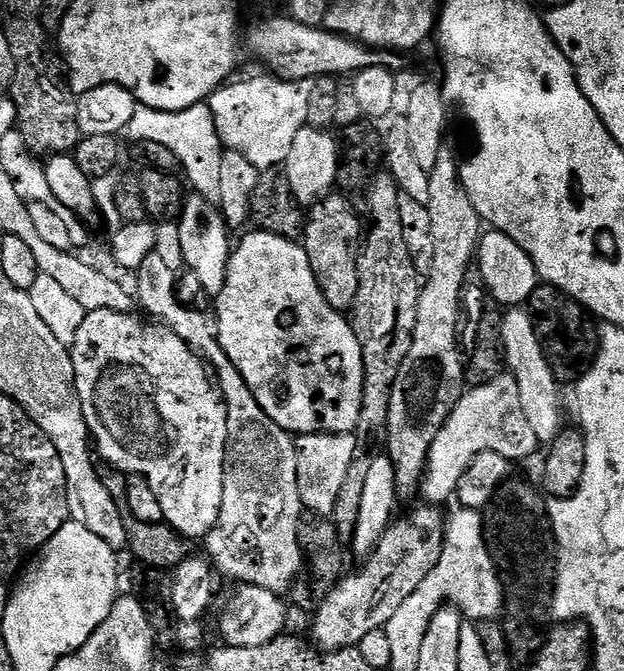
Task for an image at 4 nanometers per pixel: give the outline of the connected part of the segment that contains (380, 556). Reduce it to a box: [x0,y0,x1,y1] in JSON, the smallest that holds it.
[311,506,446,649]

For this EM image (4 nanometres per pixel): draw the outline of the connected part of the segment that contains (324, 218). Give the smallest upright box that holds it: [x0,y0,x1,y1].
[302,194,362,313]

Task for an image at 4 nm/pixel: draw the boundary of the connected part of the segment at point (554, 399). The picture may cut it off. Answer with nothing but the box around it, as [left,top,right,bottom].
[500,306,562,446]

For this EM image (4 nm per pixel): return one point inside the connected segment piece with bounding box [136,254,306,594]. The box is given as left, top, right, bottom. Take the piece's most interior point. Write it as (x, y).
(256, 540)

